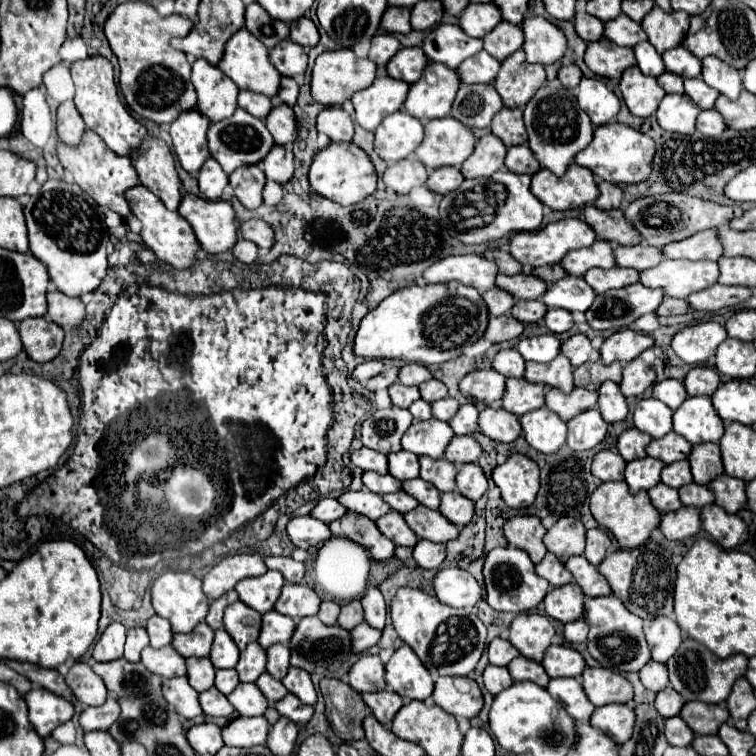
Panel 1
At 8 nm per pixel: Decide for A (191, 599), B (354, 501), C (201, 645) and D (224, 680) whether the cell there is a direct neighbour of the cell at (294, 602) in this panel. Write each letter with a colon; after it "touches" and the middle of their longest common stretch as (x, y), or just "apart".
A: apart
B: apart
C: apart
D: apart

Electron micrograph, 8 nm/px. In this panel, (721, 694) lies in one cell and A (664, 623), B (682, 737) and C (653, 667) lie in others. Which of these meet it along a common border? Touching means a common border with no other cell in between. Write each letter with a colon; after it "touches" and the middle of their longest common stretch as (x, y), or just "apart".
A: touches (676, 650)
B: apart
C: touches (667, 673)

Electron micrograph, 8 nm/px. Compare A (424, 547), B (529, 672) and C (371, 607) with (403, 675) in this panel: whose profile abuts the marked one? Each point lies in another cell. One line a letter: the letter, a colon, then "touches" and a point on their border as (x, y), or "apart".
A: apart
B: apart
C: apart

